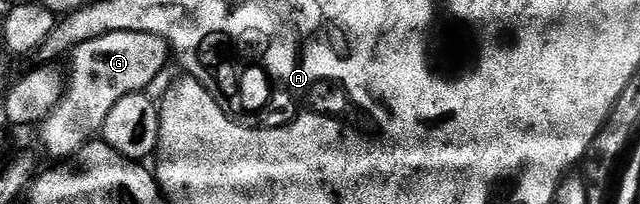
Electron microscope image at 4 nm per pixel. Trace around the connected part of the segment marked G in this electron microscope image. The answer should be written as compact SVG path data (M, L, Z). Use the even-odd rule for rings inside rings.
M112 32L99 38L92 38L80 43L72 51L74 59L70 62L70 74L65 83L62 98L50 110L50 114L40 123L42 130L42 146L46 154L54 160L69 160L101 131L104 120L108 120L108 112L116 108L120 100L129 94L140 94L149 91L150 85L162 74L168 59L166 41L160 36L152 36L144 32Z

